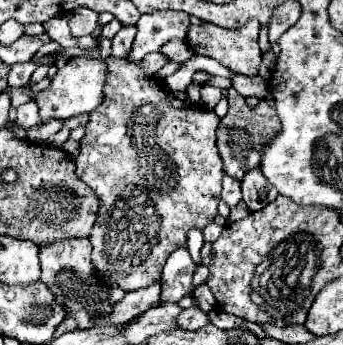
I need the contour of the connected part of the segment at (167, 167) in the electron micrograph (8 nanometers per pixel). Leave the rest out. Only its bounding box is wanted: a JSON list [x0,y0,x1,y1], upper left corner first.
[76,56,224,292]

